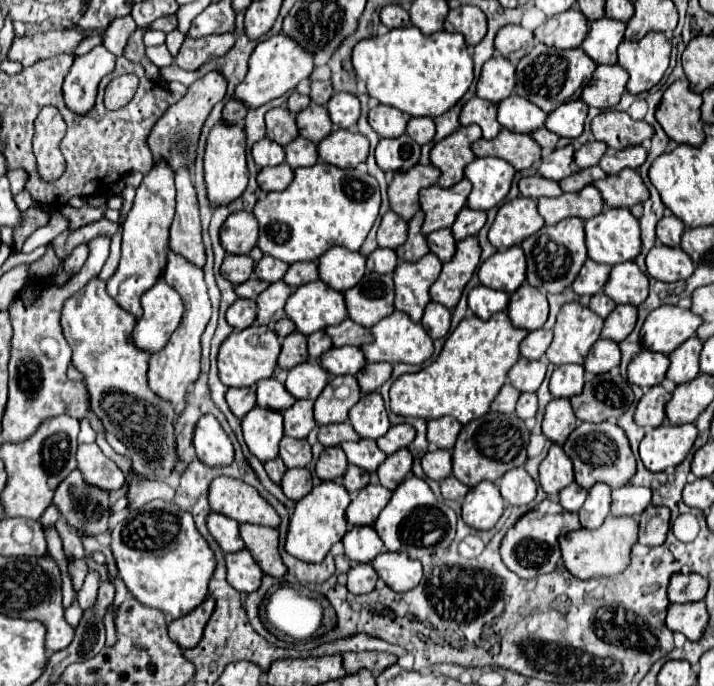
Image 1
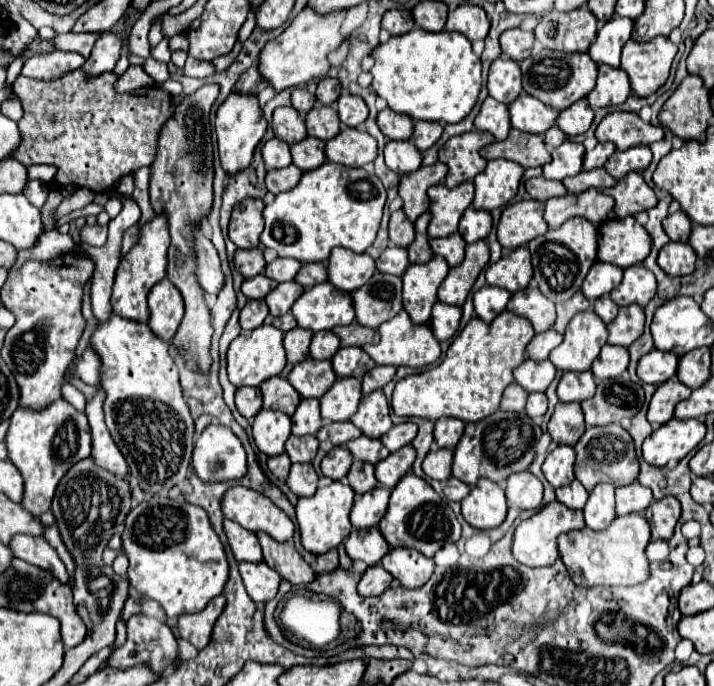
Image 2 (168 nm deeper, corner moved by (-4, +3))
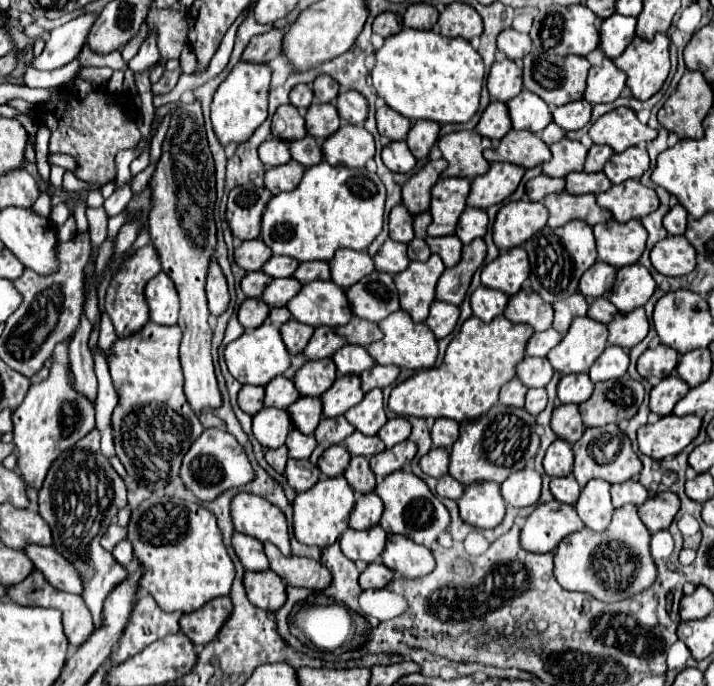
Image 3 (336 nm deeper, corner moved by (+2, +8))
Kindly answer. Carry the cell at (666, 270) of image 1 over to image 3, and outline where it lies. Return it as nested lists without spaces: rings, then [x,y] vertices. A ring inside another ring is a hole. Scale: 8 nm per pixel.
[[[668,236],[650,252],[652,266],[664,276],[684,276],[696,266],[696,250],[684,236]]]

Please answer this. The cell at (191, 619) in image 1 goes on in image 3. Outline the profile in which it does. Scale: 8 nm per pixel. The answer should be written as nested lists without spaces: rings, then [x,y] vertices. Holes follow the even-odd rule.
[[[228,596],[214,598],[214,600],[206,602],[206,606],[202,606],[200,610],[182,614],[180,630],[192,640],[194,646],[204,646],[214,640],[214,636],[218,634],[218,630],[224,624],[224,620],[228,618],[230,610],[232,610],[232,602]]]

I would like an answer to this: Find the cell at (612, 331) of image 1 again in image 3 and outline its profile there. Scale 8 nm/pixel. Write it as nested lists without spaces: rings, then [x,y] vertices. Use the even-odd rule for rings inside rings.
[[[644,308],[632,310],[630,314],[618,312],[614,320],[608,324],[608,344],[632,348],[648,334],[648,320]]]

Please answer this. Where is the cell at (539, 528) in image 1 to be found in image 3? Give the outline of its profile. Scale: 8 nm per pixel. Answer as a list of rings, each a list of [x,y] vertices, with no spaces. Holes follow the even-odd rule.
[[[558,500],[536,506],[536,510],[526,518],[520,532],[520,546],[526,552],[552,552],[562,538],[584,528],[574,506],[562,504]]]

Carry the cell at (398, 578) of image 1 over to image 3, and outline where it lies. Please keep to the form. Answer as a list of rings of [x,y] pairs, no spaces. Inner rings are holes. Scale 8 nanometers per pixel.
[[[400,534],[388,536],[386,550],[380,554],[380,560],[390,570],[402,574],[408,580],[424,578],[426,574],[430,574],[434,570],[432,552]]]

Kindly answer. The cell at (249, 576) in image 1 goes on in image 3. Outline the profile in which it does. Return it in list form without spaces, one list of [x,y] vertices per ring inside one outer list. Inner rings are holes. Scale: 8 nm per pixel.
[[[272,570],[266,572],[244,572],[244,586],[248,600],[268,612],[278,610],[286,602],[286,584]]]

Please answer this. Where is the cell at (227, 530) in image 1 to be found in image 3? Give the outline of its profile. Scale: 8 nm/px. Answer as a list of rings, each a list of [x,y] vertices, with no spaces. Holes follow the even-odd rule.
[[[234,532],[232,548],[234,548],[236,556],[240,558],[240,562],[242,562],[242,566],[246,570],[252,570],[252,572],[268,570],[268,560],[266,560],[262,542],[258,542],[256,538],[250,538],[250,536]]]

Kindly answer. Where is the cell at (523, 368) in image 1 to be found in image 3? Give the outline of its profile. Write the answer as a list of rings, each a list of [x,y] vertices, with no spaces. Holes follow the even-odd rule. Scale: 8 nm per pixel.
[[[524,356],[524,360],[516,366],[516,376],[528,388],[543,388],[550,382],[554,370],[548,358],[532,358]]]

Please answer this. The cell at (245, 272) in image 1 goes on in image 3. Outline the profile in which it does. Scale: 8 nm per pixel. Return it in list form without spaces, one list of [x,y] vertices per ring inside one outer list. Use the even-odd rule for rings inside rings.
[[[248,240],[242,242],[236,250],[234,250],[234,260],[240,268],[244,268],[246,272],[256,272],[264,266],[264,262],[272,256],[270,248],[262,242],[262,240]]]

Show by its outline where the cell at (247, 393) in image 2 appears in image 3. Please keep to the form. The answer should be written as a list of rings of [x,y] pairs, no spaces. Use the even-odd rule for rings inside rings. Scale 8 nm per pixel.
[[[246,384],[238,392],[238,406],[250,416],[254,416],[256,412],[260,412],[264,408],[262,400],[264,400],[264,388],[262,386]]]

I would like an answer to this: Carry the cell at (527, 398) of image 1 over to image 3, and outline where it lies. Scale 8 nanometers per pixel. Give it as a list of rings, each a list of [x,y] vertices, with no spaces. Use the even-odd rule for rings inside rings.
[[[528,390],[528,394],[526,394],[526,410],[530,412],[530,414],[540,414],[544,408],[546,408],[546,402],[548,402],[548,398],[546,398],[546,390]]]

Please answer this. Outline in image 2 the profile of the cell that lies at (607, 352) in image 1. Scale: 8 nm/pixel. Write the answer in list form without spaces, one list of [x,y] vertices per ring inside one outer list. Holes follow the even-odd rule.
[[[604,345],[600,359],[596,359],[596,363],[592,365],[592,373],[596,379],[616,379],[626,371],[626,367],[628,367],[628,349]]]

